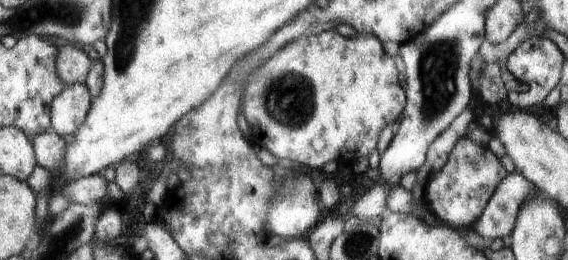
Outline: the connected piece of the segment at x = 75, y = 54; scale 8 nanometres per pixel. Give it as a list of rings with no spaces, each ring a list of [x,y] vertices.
[[[74,43],[62,46],[60,50],[57,64],[61,78],[68,86],[87,85],[95,61],[90,58],[90,55],[84,49],[75,47]]]

